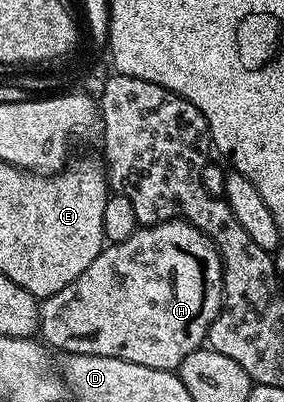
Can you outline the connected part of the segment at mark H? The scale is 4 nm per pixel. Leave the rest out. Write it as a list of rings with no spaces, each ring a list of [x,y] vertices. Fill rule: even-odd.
[[[180,220],[175,222],[164,222],[158,226],[143,226],[137,229],[134,234],[127,236],[127,240],[106,245],[105,249],[91,260],[91,264],[67,288],[59,288],[51,297],[40,303],[41,320],[39,323],[39,334],[46,347],[54,351],[61,350],[65,354],[86,354],[87,356],[111,356],[119,360],[127,360],[131,364],[143,364],[147,368],[159,368],[160,370],[176,371],[182,360],[191,356],[191,352],[202,349],[209,337],[211,324],[221,313],[225,289],[221,279],[221,256],[217,253],[217,247],[202,230],[195,228],[189,222]]]

